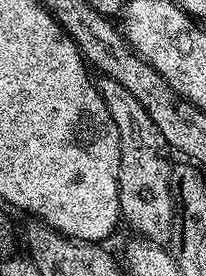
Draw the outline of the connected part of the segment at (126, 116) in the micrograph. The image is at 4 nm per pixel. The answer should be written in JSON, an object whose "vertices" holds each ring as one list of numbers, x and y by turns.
{"vertices":[[101,75,96,80,96,88,102,94,102,102,106,102,110,110,110,118,114,118,114,126,118,126,118,198,123,223,128,223,136,231,133,233,141,237,157,242,163,241,163,236,173,235,174,221,177,217,170,186,173,161,168,160,170,149,166,138,162,138,162,130,154,126,154,118,146,114,142,102,138,102,138,98,134,98,134,94,130,94,130,90,122,86,122,82,114,82,114,78]]}

